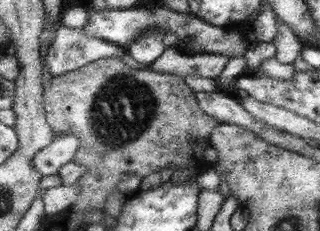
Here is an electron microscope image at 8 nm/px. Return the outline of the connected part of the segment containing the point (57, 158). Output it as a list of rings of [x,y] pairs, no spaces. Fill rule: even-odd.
[[[62,133],[33,157],[33,166],[44,176],[54,175],[75,156],[79,139]]]

